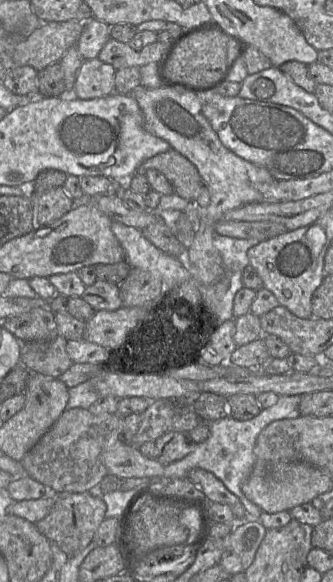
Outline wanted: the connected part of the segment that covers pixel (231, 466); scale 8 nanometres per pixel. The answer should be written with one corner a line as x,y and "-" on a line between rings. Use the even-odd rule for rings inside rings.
282,395
279,396
275,405
262,409
257,416
250,420
238,421
228,415
210,422
208,439
196,444
194,450
184,458
166,465
163,476
167,478
186,478
194,468
209,471
220,479
229,491
239,498
246,510
247,518
258,520
263,511
248,500
242,492
242,485
251,476
255,464
254,447
257,437
273,421
301,416
299,411
300,401
300,395

